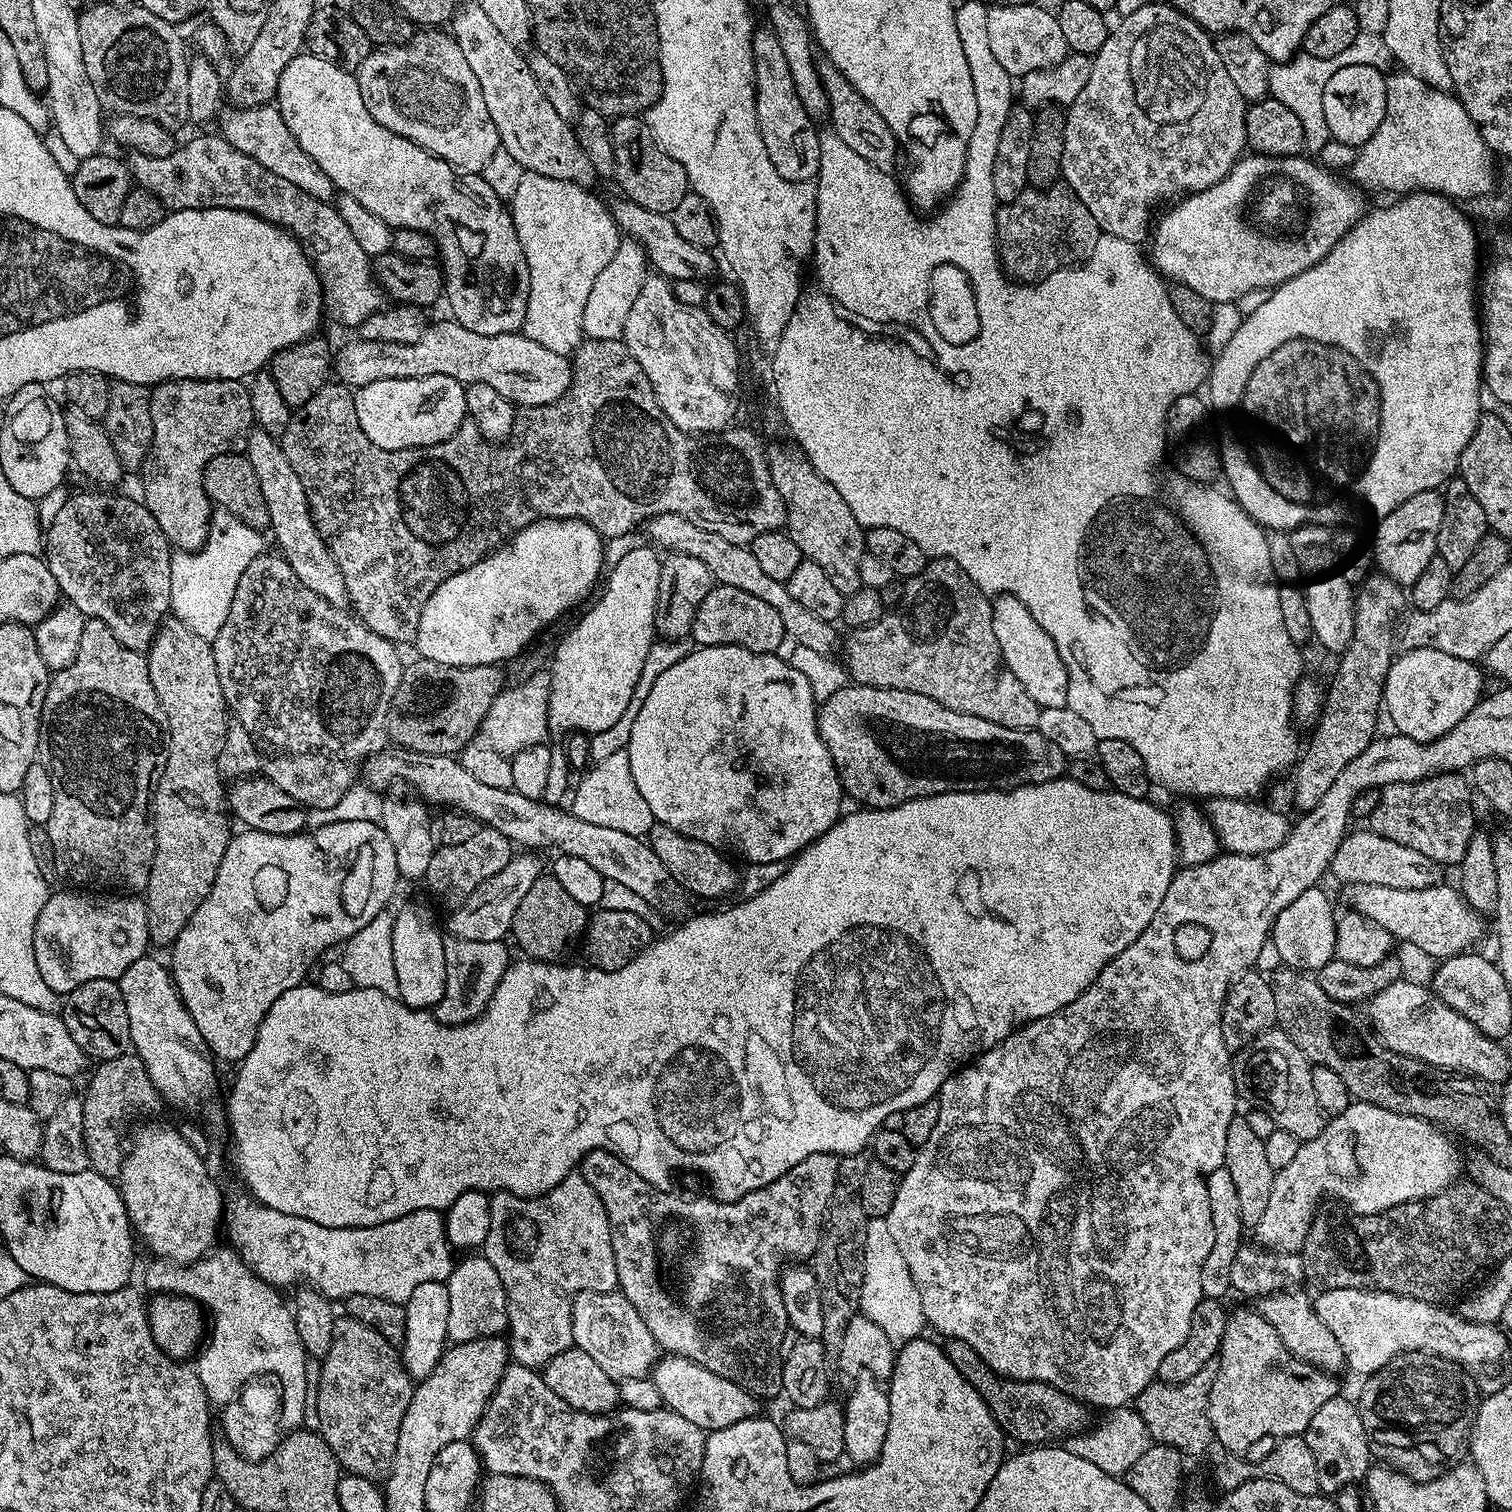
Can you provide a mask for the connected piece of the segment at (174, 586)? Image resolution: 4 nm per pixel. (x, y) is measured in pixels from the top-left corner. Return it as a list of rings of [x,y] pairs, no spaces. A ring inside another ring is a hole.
[[[223,510],[213,511],[206,542],[197,552],[173,551],[170,562],[171,615],[182,621],[194,634],[215,640],[230,610],[239,579],[254,558],[266,552],[265,533],[251,528]]]

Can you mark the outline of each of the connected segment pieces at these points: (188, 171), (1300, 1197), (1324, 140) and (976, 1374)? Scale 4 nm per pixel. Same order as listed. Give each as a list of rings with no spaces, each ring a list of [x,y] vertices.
[[[223,135],[196,136],[181,143],[166,158],[150,158],[132,152],[127,157],[128,169],[137,185],[164,203],[173,212],[225,208],[254,214],[271,224],[284,228],[301,244],[312,261],[312,268],[320,279],[324,293],[324,310],[327,319],[337,320],[344,328],[359,329],[370,314],[380,311],[386,304],[386,293],[376,281],[373,257],[362,250],[354,239],[350,226],[342,222],[335,203],[319,200],[306,190],[298,190],[286,178],[278,178],[266,170],[262,162],[254,162],[250,154],[234,150]]]
[[[1361,1100],[1348,1104],[1342,1114],[1331,1117],[1325,1123],[1318,1135],[1301,1143],[1294,1159],[1276,1170],[1262,1222],[1254,1225],[1255,1239],[1274,1252],[1299,1253],[1305,1241],[1305,1228],[1308,1228],[1313,1205],[1322,1192],[1328,1191],[1353,1200],[1355,1208],[1361,1212],[1373,1212],[1398,1204],[1410,1204],[1413,1200],[1428,1200],[1439,1192],[1448,1191],[1461,1179],[1462,1164],[1460,1168],[1460,1152],[1448,1141],[1447,1135],[1449,1133],[1443,1127],[1417,1116],[1398,1114]]]
[[[1359,32],[1350,42],[1350,47],[1342,50],[1335,58],[1314,58],[1307,54],[1297,54],[1291,60],[1276,62],[1268,70],[1268,95],[1278,102],[1290,106],[1294,114],[1298,114],[1302,126],[1306,130],[1306,149],[1309,153],[1320,152],[1330,144],[1326,118],[1322,114],[1322,94],[1326,90],[1326,82],[1342,70],[1342,66],[1362,66],[1369,64],[1381,70],[1393,67],[1390,46],[1386,46],[1383,35],[1379,32]]]
[[[952,1340],[949,1345],[946,1348],[948,1357],[968,1379],[970,1386],[978,1390],[1001,1429],[1011,1439],[1013,1436],[1014,1439],[1021,1440],[1024,1443],[1021,1445],[1048,1446],[1075,1436],[1089,1427],[1089,1409],[1062,1390],[1037,1380],[1011,1380],[1000,1376],[990,1366],[986,1366],[986,1362],[982,1362],[982,1358],[978,1358],[978,1354],[970,1346],[966,1346],[966,1342]]]

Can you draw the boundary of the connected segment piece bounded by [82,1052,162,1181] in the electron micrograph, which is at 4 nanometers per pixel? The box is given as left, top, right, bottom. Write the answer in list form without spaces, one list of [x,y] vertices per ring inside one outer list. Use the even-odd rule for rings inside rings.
[[[132,1052],[101,1060],[95,1067],[91,1069],[93,1072],[88,1080],[88,1089],[82,1092],[82,1138],[91,1171],[115,1181],[126,1155],[125,1145],[120,1145],[120,1123],[127,1118],[128,1111],[144,1112],[156,1103],[160,1104],[162,1099],[150,1080],[142,1058]]]

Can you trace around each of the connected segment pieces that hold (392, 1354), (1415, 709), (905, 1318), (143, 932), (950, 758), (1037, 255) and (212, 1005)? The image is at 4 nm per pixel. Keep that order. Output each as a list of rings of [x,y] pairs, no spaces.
[[[347,1314],[341,1315],[334,1326],[334,1342],[330,1342],[330,1350],[323,1356],[322,1363],[318,1368],[318,1379],[315,1381],[317,1386],[317,1410],[318,1410],[318,1431],[330,1446],[332,1453],[336,1455],[336,1461],[341,1469],[349,1476],[361,1476],[373,1482],[380,1482],[387,1477],[390,1470],[390,1462],[394,1458],[394,1446],[398,1446],[398,1430],[402,1426],[402,1418],[406,1414],[406,1406],[410,1406],[412,1389],[414,1387],[413,1377],[409,1376],[404,1369],[404,1361],[397,1345],[386,1342],[382,1334],[378,1334],[376,1328],[366,1326],[366,1322],[358,1322],[354,1317]]]
[[[1408,648],[1402,652],[1393,659],[1384,683],[1383,707],[1387,719],[1388,716],[1392,719],[1396,727],[1393,729],[1399,735],[1423,744],[1442,738],[1442,734],[1454,730],[1485,695],[1485,673],[1479,663],[1454,658],[1454,654],[1442,654],[1442,650]]]
[[[884,1218],[869,1219],[866,1226],[864,1285],[860,1288],[858,1308],[862,1315],[886,1333],[886,1338],[890,1338],[894,1346],[909,1344],[925,1335],[926,1321],[922,1298],[918,1298],[918,1286],[914,1286],[914,1278],[910,1278],[902,1250],[898,1250],[898,1242],[894,1242],[888,1221]]]
[[[68,890],[72,892],[53,891],[48,900],[42,906],[35,924],[32,926],[32,963],[38,966],[38,974],[42,974],[42,979],[46,981],[46,987],[53,994],[67,994],[82,986],[82,982],[94,982],[95,980],[115,980],[118,981],[121,974],[129,969],[134,962],[142,958],[150,948],[148,938],[148,905],[143,899],[132,894],[89,894],[84,890]]]
[[[853,683],[851,686],[838,690],[829,700],[823,701],[819,705],[816,721],[822,742],[830,750],[836,772],[840,775],[841,789],[847,795],[849,792],[860,803],[857,805],[863,806],[865,809],[893,808],[907,800],[917,800],[923,796],[933,796],[943,792],[995,792],[1020,788],[1024,784],[1041,784],[1061,779],[1070,764],[1069,757],[1064,756],[1062,750],[1058,750],[1058,746],[1054,746],[1054,742],[1050,742],[1040,732],[1031,728],[1010,730],[1006,726],[998,726],[998,722],[986,722],[986,718],[974,718],[974,714],[962,714],[958,710],[950,710],[946,706],[942,706],[942,702],[934,702],[934,698],[926,698],[926,694],[914,694],[910,690],[886,690],[885,688]]]
[[[1063,182],[1043,190],[1029,186],[1018,198],[1001,203],[996,209],[998,259],[1017,281],[1026,284],[1045,280],[1059,268],[1083,264],[1094,254],[1094,245],[1101,234],[1094,214],[1086,210],[1086,202]]]
[[[334,822],[333,824],[322,824],[313,827],[311,830],[295,832],[289,836],[279,836],[278,834],[262,834],[251,830],[240,830],[240,833],[233,835],[226,846],[226,854],[222,854],[222,862],[218,866],[218,874],[214,878],[214,886],[210,886],[210,894],[202,898],[198,910],[182,926],[178,938],[170,946],[172,952],[172,962],[170,961],[170,973],[172,981],[180,994],[186,1010],[194,1020],[194,1025],[198,1026],[198,1031],[205,1039],[213,1057],[217,1061],[233,1060],[239,1062],[250,1054],[250,1050],[256,1041],[256,1032],[260,1028],[260,1023],[264,1015],[282,998],[286,990],[294,990],[298,985],[305,983],[308,967],[312,963],[315,965],[321,959],[327,948],[343,945],[349,940],[366,922],[370,922],[378,913],[385,911],[389,907],[392,895],[396,892],[396,883],[401,883],[402,877],[398,870],[398,858],[394,858],[394,846],[390,838],[386,838],[386,830],[374,822]]]

